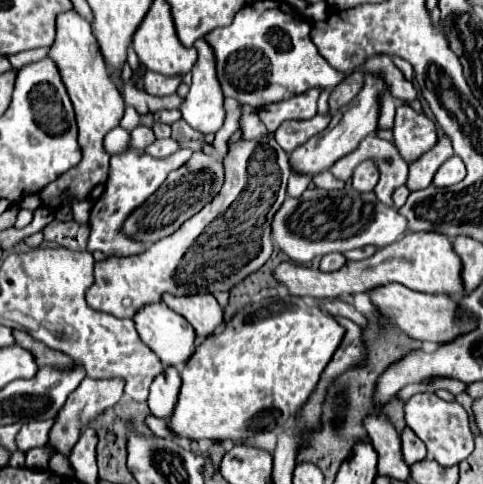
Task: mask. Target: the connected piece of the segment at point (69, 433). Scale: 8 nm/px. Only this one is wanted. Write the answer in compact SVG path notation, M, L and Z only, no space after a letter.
M84 378L78 390L70 394L66 408L62 408L62 414L58 414L54 428L50 430L50 444L54 444L66 458L70 456L74 444L78 442L82 426L86 426L92 418L100 416L104 410L112 408L120 398L124 396L124 380L122 378L108 378L108 380L94 380L94 378Z

